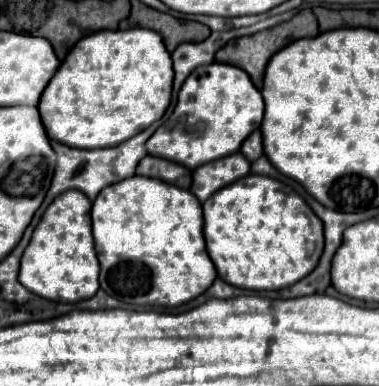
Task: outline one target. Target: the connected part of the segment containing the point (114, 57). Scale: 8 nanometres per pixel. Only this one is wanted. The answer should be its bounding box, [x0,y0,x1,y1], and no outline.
[38,30,172,148]

